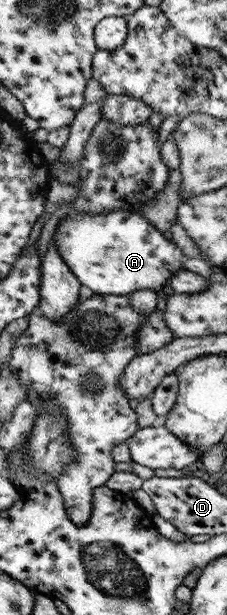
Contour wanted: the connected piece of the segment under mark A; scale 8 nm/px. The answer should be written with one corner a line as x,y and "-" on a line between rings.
68,212
55,227
53,245
72,275
96,294
126,295
141,289
157,293
177,269
184,268
180,249
136,212

